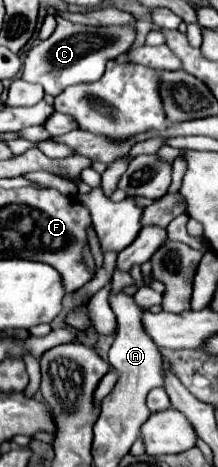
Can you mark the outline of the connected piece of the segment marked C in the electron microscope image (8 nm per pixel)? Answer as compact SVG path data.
M63 17L57 19L57 29L45 41L39 41L25 53L23 79L37 83L45 89L47 95L59 95L65 87L73 83L91 83L105 73L105 63L127 53L135 41L133 27L87 27L75 25Z

